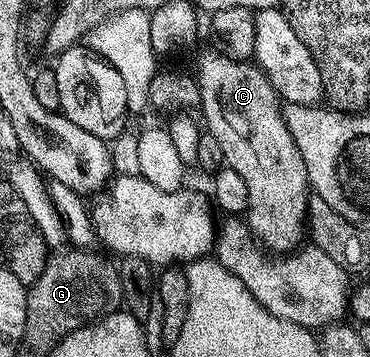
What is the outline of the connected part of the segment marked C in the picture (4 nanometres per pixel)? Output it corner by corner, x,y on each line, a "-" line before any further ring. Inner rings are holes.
213,50
204,52
198,59
196,78
200,112
206,118
205,130
212,137
216,137
220,149
224,149
225,166
240,173
240,181
244,181
244,186
248,188
244,222
267,252
289,253
299,250
308,231
306,210
310,204
312,188
304,157
300,157
300,149
296,149
296,141
292,141
292,133
288,133
288,125
282,116
283,104
278,98
278,90
253,62
233,59
222,54
221,50

